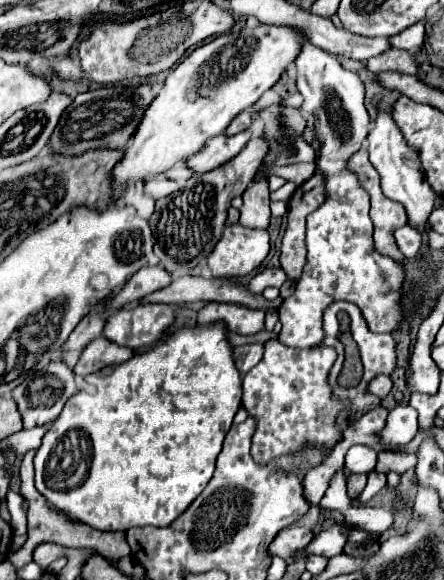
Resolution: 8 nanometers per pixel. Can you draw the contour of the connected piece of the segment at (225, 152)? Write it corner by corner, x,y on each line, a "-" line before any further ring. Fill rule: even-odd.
240,132
236,136
224,136
224,134
212,136
204,144
204,148
198,154
186,158
184,164
192,172
198,172
198,174
208,172
208,170
212,170
212,168
228,162
230,158
234,158
246,146
248,138
250,138
250,132

